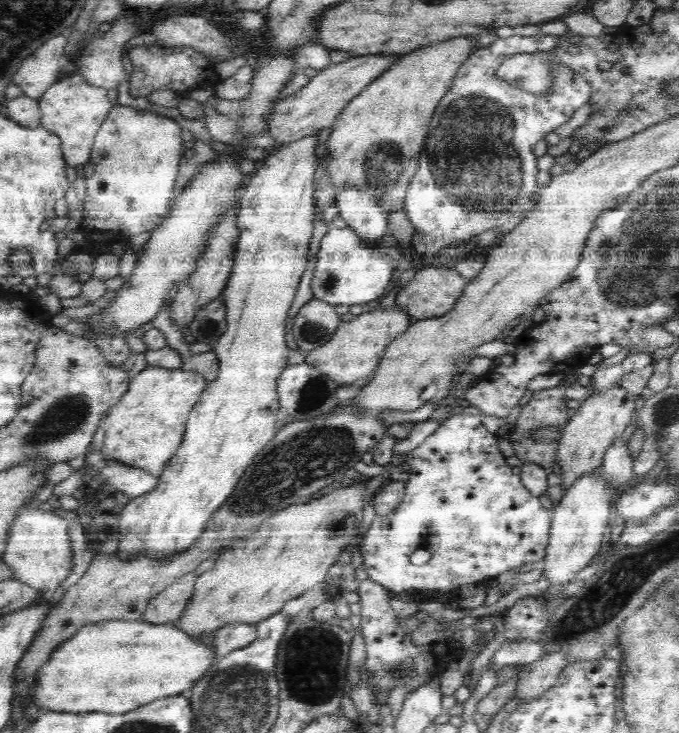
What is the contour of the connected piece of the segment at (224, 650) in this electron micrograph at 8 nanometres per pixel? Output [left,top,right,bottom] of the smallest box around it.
[211,623,257,659]

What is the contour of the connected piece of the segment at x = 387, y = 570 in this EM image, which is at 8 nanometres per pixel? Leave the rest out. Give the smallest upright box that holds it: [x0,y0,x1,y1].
[360,414,553,601]

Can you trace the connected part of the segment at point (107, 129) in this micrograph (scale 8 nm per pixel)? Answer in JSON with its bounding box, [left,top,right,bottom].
[79,106,186,242]

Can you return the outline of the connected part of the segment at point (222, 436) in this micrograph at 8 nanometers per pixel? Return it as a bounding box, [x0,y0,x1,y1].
[118,132,318,561]

